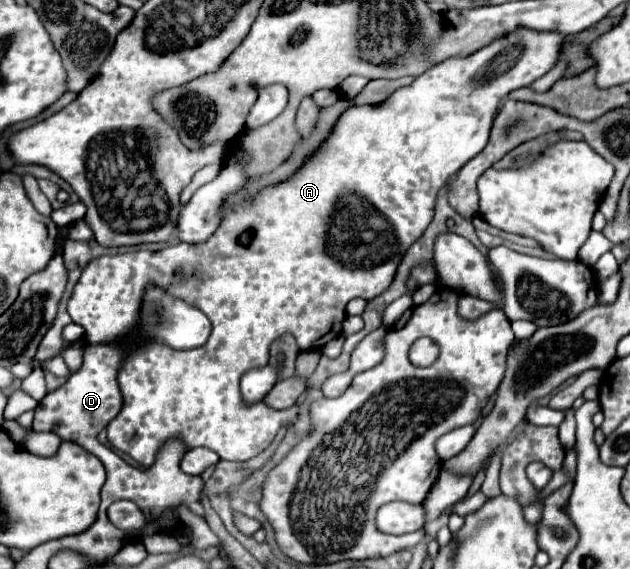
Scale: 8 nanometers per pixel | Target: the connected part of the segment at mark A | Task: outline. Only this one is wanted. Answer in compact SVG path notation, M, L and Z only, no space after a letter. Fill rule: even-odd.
M519 27L515 31L509 31L509 35L501 35L497 39L493 39L493 43L477 49L477 53L473 55L467 55L467 57L451 57L451 59L445 59L445 63L437 63L435 67L431 67L429 71L425 71L421 77L417 77L411 85L407 87L401 87L397 89L385 103L381 105L355 105L351 109L347 109L339 123L335 125L331 137L323 143L323 147L301 167L301 171L291 177L289 181L285 183L279 183L275 187L267 187L263 189L255 201L251 203L253 207L237 207L237 209L231 209L231 205L225 205L225 219L221 223L221 227L213 233L213 237L205 243L197 243L197 245L189 245L189 243L179 243L179 245L173 245L173 247L165 247L160 249L157 245L160 243L149 243L140 244L136 246L118 247L117 252L112 251L112 254L103 255L103 257L97 257L89 263L89 267L85 267L79 283L75 285L73 289L73 295L69 299L69 305L67 305L67 311L73 319L73 323L81 325L85 331L87 331L87 343L111 343L111 341L117 341L121 337L125 337L127 333L131 333L131 329L137 325L137 315L139 315L139 307L141 307L141 299L143 299L143 291L145 287L149 285L159 285L163 289L167 289L171 295L177 295L181 297L183 301L191 303L193 307L199 307L207 317L209 321L213 323L213 331L207 339L207 343L203 347L197 347L193 351L175 351L171 347L165 347L163 343L149 343L149 345L143 345L139 349L135 349L131 353L131 357L123 363L121 371L119 371L119 387L121 387L121 393L123 393L123 409L121 413L107 425L107 439L113 447L117 447L119 451L131 455L139 465L143 467L151 467L155 463L155 457L159 453L159 449L163 447L165 441L177 437L185 443L187 449L195 449L195 447L209 447L213 449L221 459L225 461L249 461L251 457L259 455L261 451L265 451L277 431L285 425L285 427L291 427L297 419L299 419L299 409L297 407L289 407L289 409L275 410L262 401L258 404L247 405L241 397L241 391L239 391L239 379L245 371L249 369L255 369L255 367L263 367L267 363L267 357L269 357L269 345L283 333L291 333L301 351L309 351L309 349L321 349L327 341L335 339L339 333L341 333L341 323L345 319L345 305L355 299L355 297L363 297L363 299L373 299L375 295L381 295L393 281L395 277L395 269L401 261L401 257L405 255L405 251L423 235L423 231L427 229L427 225L431 223L433 219L433 203L435 203L435 197L439 193L439 189L447 183L449 175L457 173L469 159L473 159L485 145L487 145L487 139L489 139L489 131L491 131L491 123L493 123L493 115L501 103L501 99L505 95L509 95L513 89L519 89L519 87L527 87L531 85L533 81L537 81L539 77L543 77L547 71L551 71L559 57L561 57L561 45L563 45L563 39L565 35L557 33L557 31L533 31L533 29L525 29L525 27ZM243 231L257 231L251 239L251 243L247 247L243 247L239 243L239 235Z

